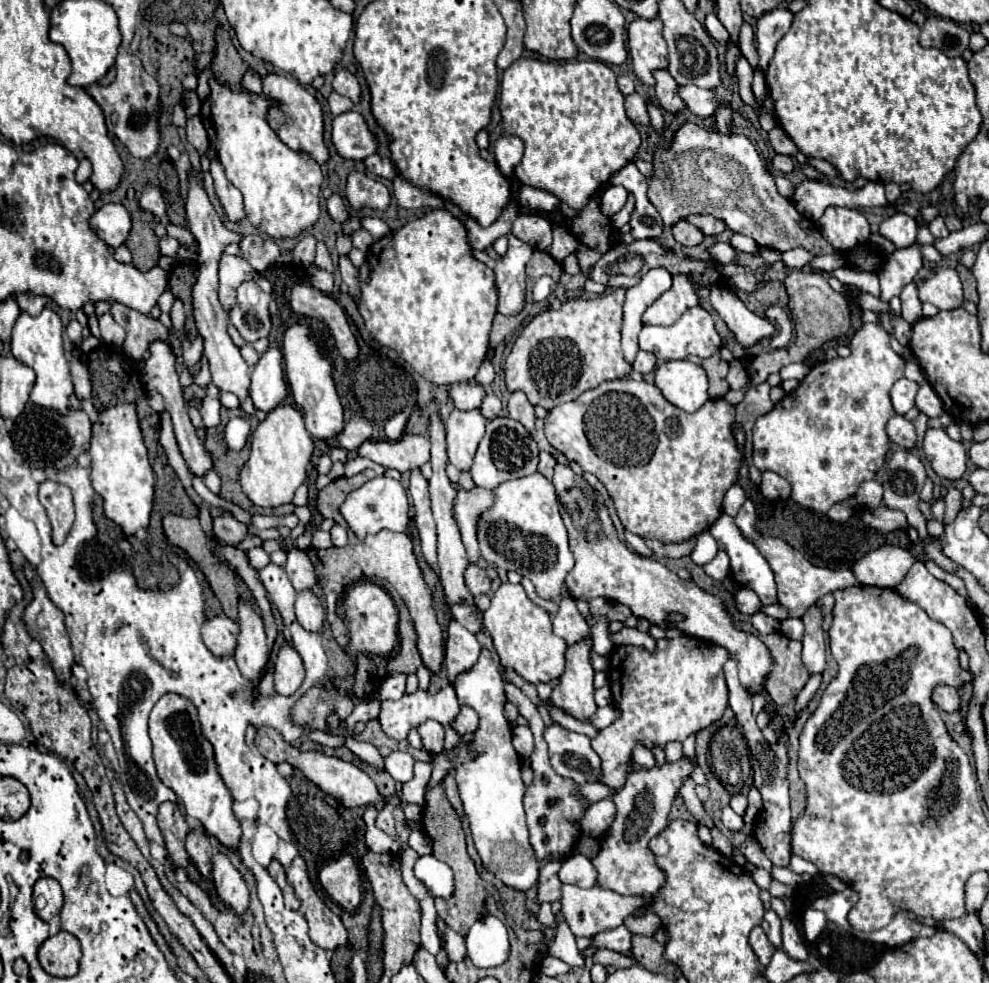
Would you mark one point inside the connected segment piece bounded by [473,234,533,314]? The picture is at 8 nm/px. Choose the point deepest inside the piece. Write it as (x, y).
(509, 271)

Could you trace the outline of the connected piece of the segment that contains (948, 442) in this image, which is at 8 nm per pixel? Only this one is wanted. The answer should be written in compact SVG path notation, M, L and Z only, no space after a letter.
M931 428L923 440L923 452L937 476L945 480L959 480L965 472L967 454L961 442L947 436L943 428Z

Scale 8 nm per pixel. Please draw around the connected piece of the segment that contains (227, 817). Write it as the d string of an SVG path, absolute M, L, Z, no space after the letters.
M165 694L151 710L149 736L161 782L177 794L177 800L183 804L187 816L197 818L209 836L217 838L225 848L235 852L241 840L241 826L231 810L231 794L217 774L213 748L205 742L205 738L201 738L195 706L177 694Z

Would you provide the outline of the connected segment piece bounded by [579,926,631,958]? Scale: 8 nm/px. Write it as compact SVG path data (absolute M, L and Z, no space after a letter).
M619 926L619 928L613 928L613 930L605 930L601 934L595 934L591 938L591 944L581 950L579 954L583 958L593 958L593 954L599 950L599 948L609 948L609 950L617 950L617 952L627 952L631 950L631 932L625 928L625 926Z

